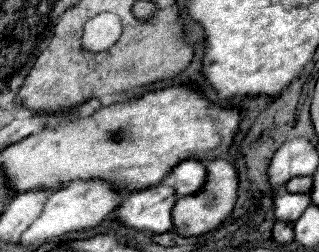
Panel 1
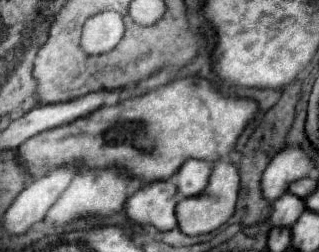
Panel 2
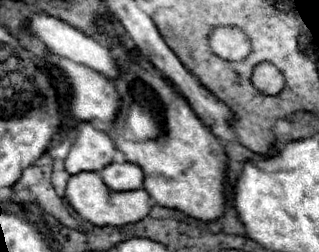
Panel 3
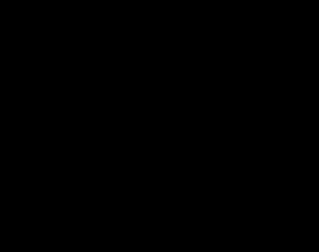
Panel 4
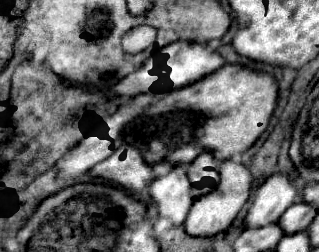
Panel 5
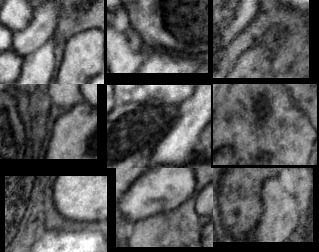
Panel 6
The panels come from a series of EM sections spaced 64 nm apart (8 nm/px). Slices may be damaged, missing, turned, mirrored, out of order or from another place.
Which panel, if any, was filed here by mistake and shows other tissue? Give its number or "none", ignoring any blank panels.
none

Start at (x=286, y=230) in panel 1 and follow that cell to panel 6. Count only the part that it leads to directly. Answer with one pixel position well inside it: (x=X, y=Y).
(x=15, y=14)

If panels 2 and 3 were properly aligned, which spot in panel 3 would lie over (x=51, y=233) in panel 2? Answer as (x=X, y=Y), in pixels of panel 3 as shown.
(x=24, y=57)

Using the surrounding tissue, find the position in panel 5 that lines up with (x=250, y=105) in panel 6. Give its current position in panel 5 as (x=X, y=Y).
(x=65, y=116)

